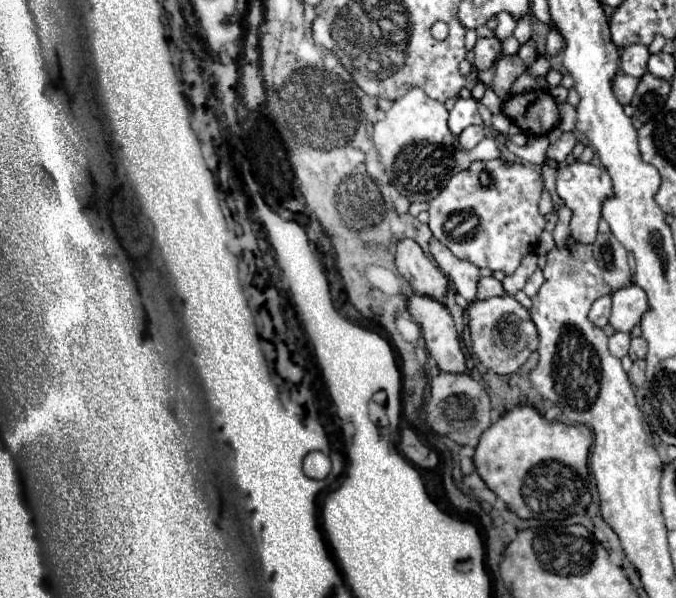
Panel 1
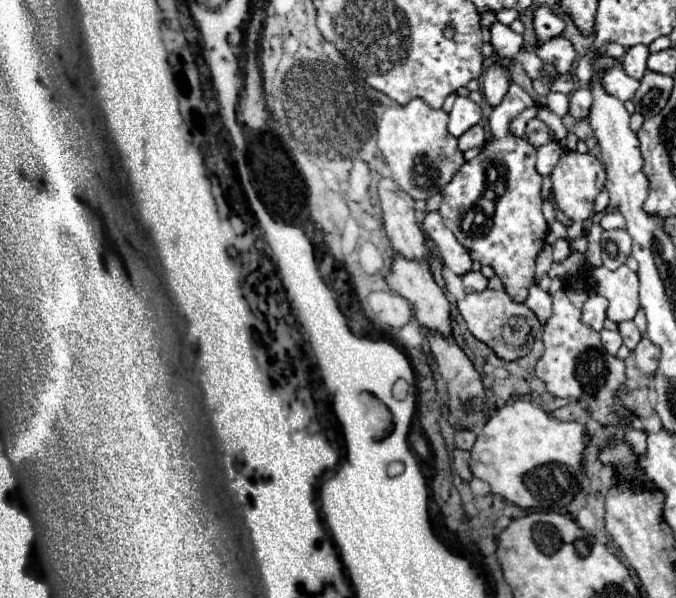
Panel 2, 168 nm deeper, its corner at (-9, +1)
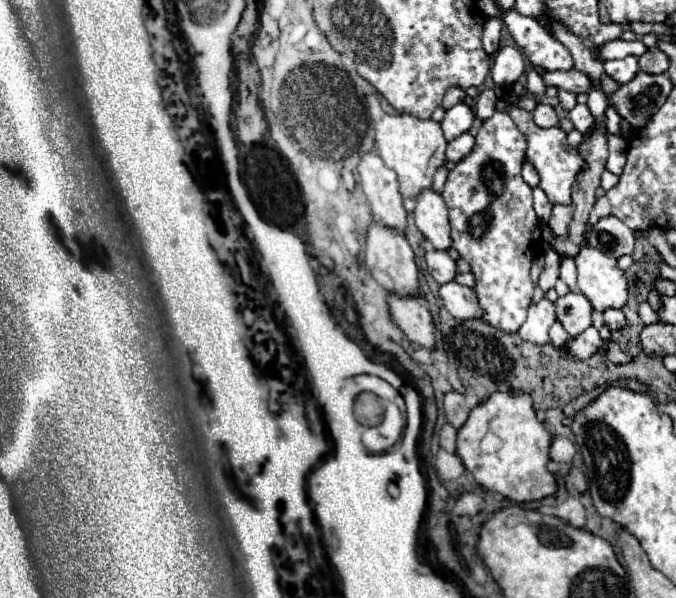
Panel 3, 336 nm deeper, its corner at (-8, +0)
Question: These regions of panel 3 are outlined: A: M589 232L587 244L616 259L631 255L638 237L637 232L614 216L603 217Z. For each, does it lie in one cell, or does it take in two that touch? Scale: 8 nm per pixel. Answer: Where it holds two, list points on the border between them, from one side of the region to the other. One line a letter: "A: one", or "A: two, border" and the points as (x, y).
A: one

